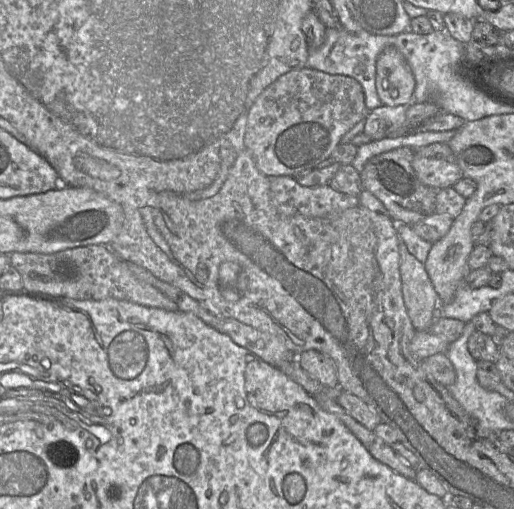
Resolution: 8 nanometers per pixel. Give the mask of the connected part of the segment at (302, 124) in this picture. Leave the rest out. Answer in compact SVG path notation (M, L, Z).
M303 67L291 70L281 75L273 84L265 88L256 98L249 110L244 142L250 151L257 169L267 177L271 176L298 176L306 169L316 167L322 161L328 159L336 146L341 143L342 136L347 133L355 124L365 119L369 110L365 106L364 91L361 84L354 78L345 75L332 75L316 69Z

